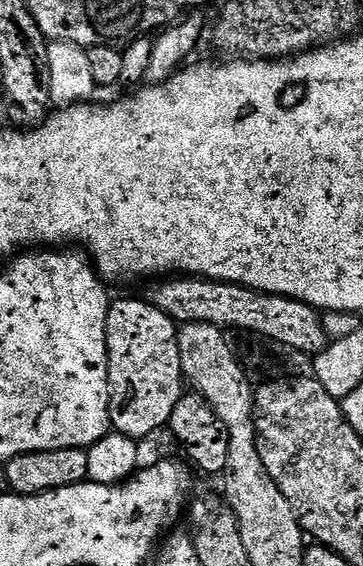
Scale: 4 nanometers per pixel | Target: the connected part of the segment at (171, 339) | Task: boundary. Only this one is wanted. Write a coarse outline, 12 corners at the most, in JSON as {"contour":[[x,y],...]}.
{"contour":[[113,300],[111,428],[143,439],[186,389],[177,322]]}

